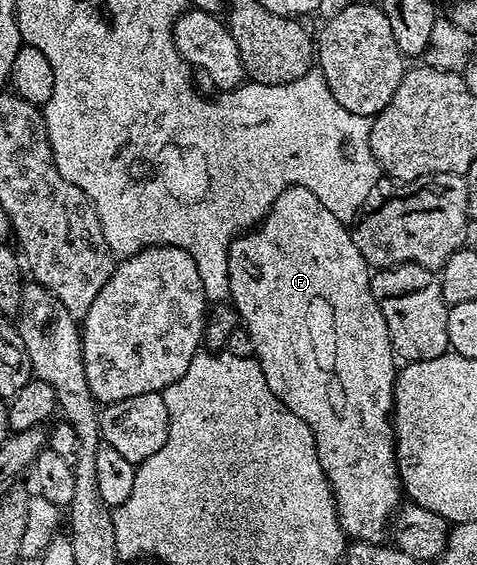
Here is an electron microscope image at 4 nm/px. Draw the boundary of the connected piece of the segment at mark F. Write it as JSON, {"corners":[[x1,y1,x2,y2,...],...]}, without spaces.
{"corners":[[292,185,280,193,256,227,234,237,227,255,227,275,228,300,237,310,247,335,251,335,267,387,311,427,319,463,329,476,346,538,380,542,403,501,391,420,393,380,399,365,383,311,379,311,375,295,371,295,371,267,359,255,352,232,307,187]]}

